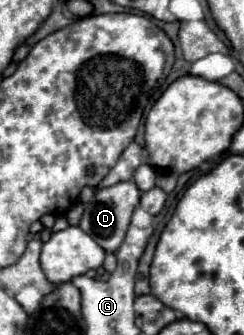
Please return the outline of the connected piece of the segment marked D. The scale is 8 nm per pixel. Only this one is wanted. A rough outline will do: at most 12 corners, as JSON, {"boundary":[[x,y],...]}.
{"boundary":[[133,180],[97,190],[79,228],[115,252],[139,204]]}

